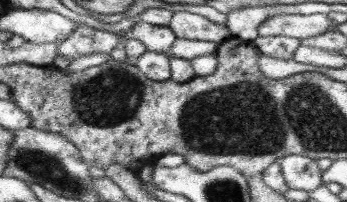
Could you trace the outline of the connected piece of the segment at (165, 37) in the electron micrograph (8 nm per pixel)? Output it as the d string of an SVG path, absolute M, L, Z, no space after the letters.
M139 21L122 32L122 36L127 39L136 38L144 44L146 50L161 53L167 53L176 39L175 33L169 26Z

